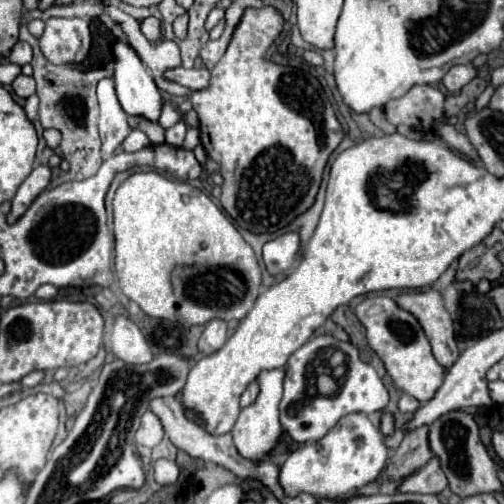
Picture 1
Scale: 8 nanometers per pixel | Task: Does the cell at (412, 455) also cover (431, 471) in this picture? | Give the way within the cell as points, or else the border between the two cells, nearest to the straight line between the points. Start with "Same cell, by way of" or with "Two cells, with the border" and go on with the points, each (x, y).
Two cells, with the border (397, 484), (405, 479), (405, 477), (415, 473), (417, 469), (423, 467), (434, 454)

